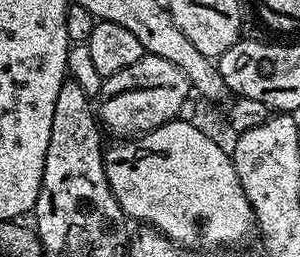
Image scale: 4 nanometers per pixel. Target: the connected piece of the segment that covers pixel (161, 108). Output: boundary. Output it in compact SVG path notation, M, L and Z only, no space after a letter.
M143 56L135 65L119 69L119 73L108 76L101 87L101 104L96 104L95 111L99 123L113 137L136 137L177 118L179 107L191 95L189 79L163 57Z

